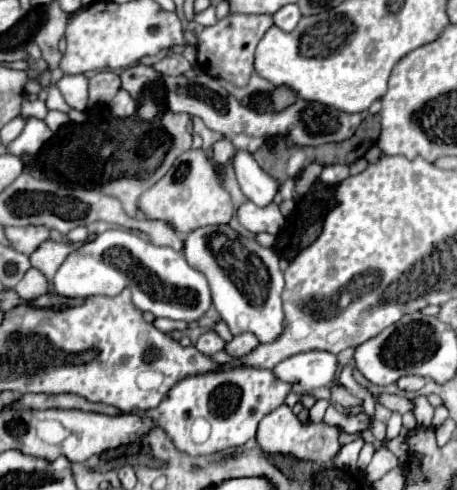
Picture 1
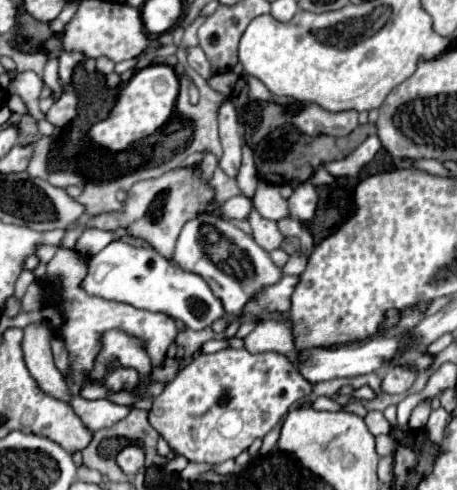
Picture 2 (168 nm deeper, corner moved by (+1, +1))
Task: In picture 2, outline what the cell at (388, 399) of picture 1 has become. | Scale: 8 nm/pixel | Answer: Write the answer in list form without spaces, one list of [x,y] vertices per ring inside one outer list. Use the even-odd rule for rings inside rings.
[[[225,348],[215,354],[199,354],[185,366],[177,378],[153,398],[149,424],[163,436],[171,450],[189,462],[221,464],[237,458],[253,440],[269,434],[291,404],[311,392],[313,384],[299,374],[287,356]],[[191,428],[197,430],[195,438],[191,438]]]

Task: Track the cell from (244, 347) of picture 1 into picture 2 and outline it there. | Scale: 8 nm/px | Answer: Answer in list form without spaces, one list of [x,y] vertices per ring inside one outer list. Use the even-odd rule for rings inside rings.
[[[265,320],[257,324],[257,328],[243,338],[243,342],[249,352],[271,352],[273,350],[273,352],[285,354],[293,364],[297,362],[297,352],[293,348],[289,320],[285,322]]]

